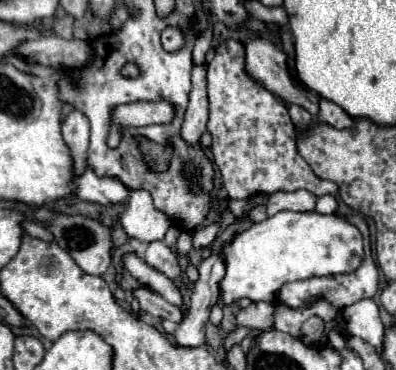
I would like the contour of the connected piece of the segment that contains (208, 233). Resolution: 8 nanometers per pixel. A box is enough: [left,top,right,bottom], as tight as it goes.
[193,224,219,250]

